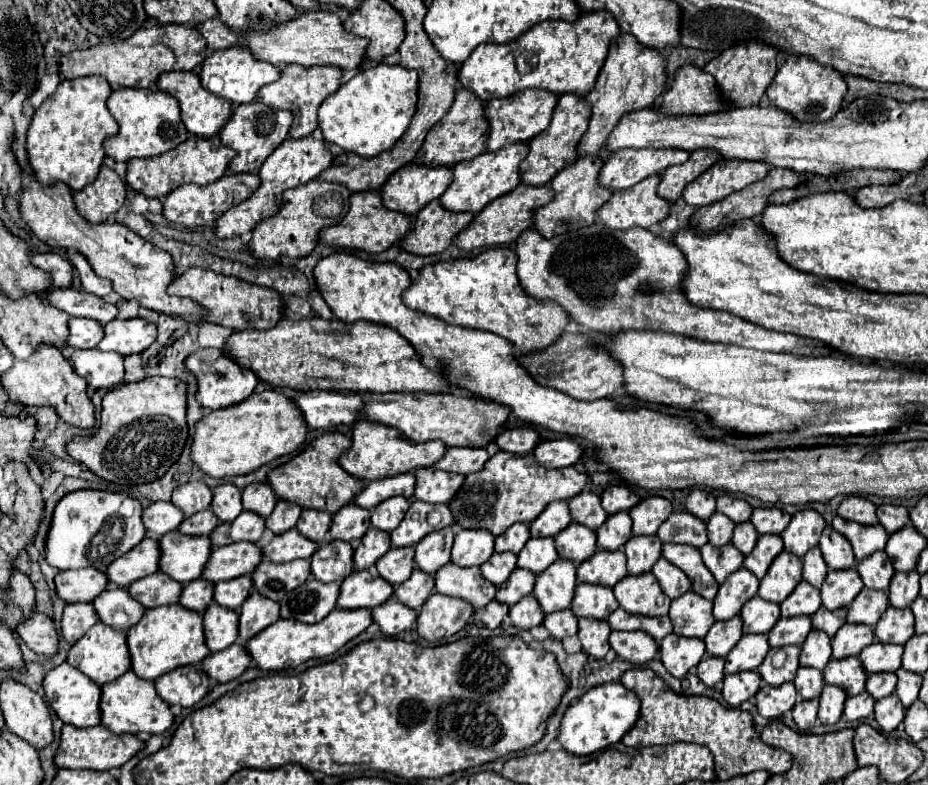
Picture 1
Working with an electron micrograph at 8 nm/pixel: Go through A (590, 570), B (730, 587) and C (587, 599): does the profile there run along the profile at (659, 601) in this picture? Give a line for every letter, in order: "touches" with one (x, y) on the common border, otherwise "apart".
A: touches (620, 580)
B: apart
C: touches (615, 597)

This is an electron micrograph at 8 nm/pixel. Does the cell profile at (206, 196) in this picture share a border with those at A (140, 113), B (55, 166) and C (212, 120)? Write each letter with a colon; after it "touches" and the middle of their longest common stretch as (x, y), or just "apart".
A: apart
B: apart
C: apart

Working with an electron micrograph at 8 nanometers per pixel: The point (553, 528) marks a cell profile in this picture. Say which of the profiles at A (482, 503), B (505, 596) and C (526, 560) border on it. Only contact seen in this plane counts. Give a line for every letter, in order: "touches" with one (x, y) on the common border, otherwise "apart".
A: touches (545, 507)
B: apart
C: touches (543, 537)

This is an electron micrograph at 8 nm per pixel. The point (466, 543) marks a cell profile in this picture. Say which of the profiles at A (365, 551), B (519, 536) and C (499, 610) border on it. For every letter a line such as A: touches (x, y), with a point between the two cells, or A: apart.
A: apart
B: touches (494, 543)
C: apart

